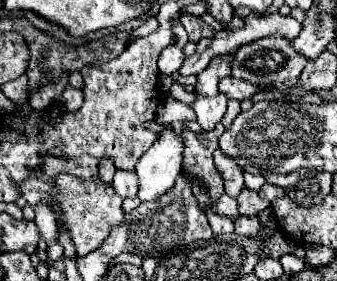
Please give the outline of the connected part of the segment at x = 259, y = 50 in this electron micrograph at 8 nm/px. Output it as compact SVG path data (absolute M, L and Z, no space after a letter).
M260 38L252 44L240 46L234 54L232 62L232 76L240 80L248 80L252 84L276 84L276 82L290 82L302 74L306 66L306 58L296 54L294 46L286 38Z

